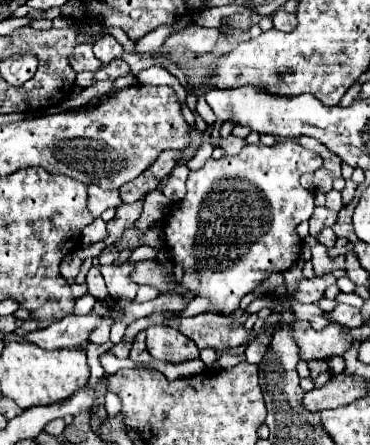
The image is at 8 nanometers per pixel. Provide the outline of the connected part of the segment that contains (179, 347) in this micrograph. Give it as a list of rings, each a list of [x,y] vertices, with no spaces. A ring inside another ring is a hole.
[[[151,325],[145,329],[147,333],[147,351],[153,359],[181,363],[187,359],[199,357],[199,347],[191,343],[183,333],[167,325]]]

